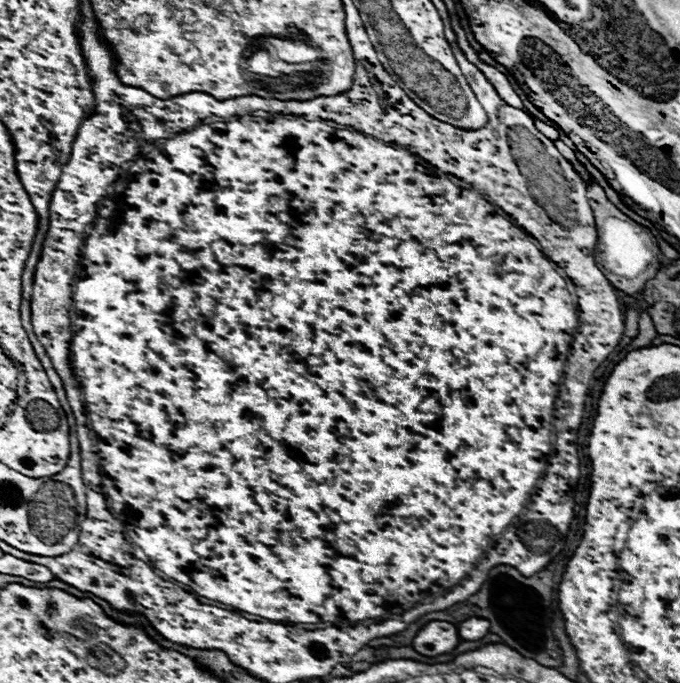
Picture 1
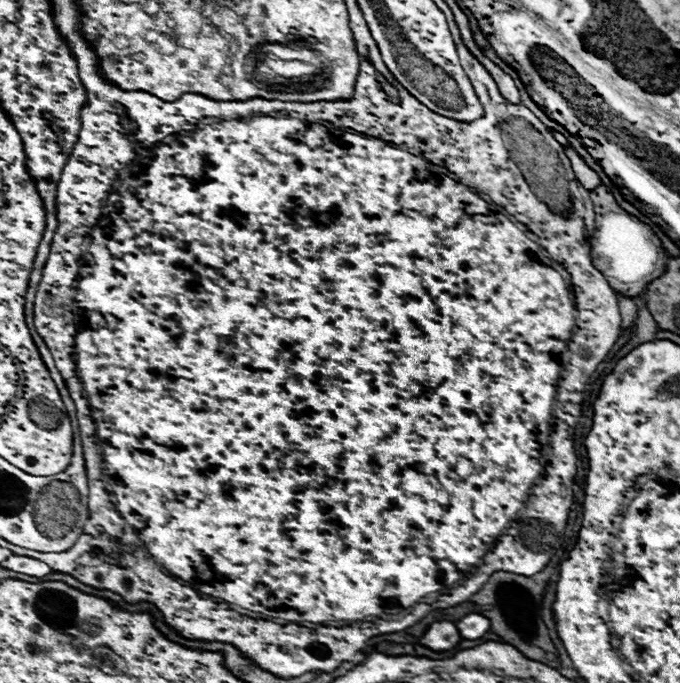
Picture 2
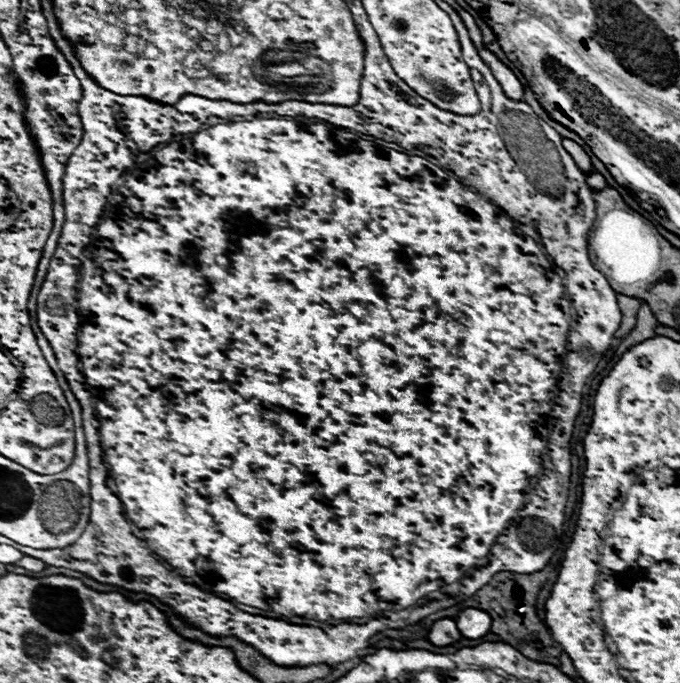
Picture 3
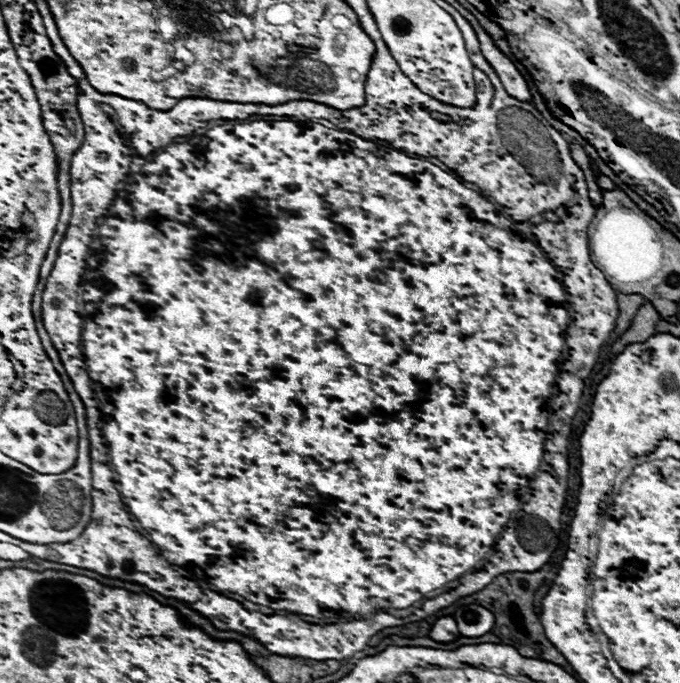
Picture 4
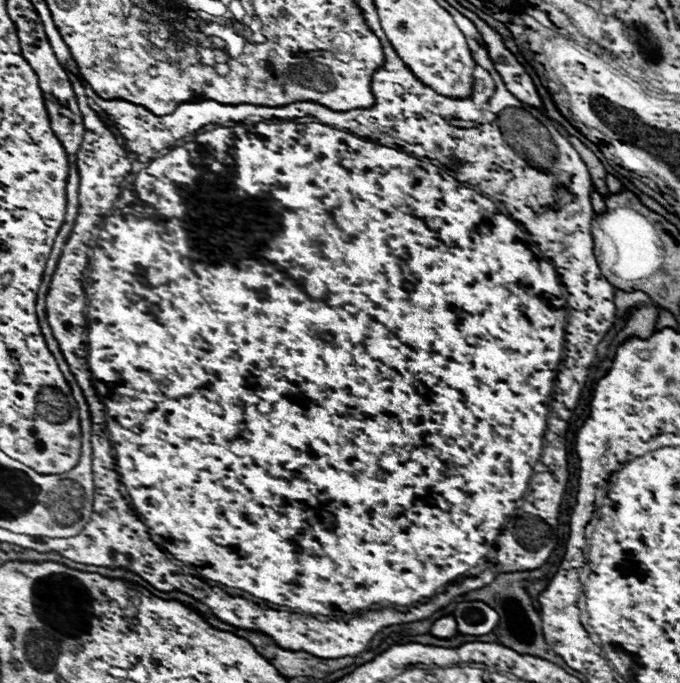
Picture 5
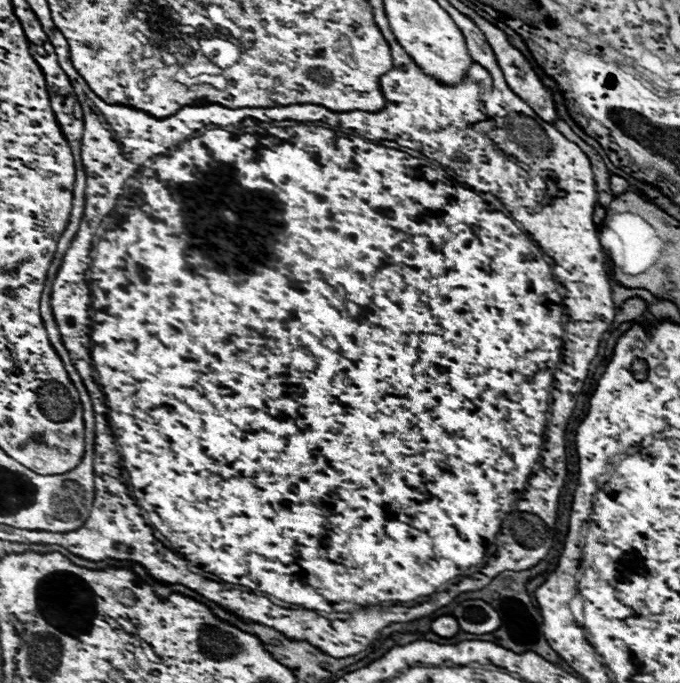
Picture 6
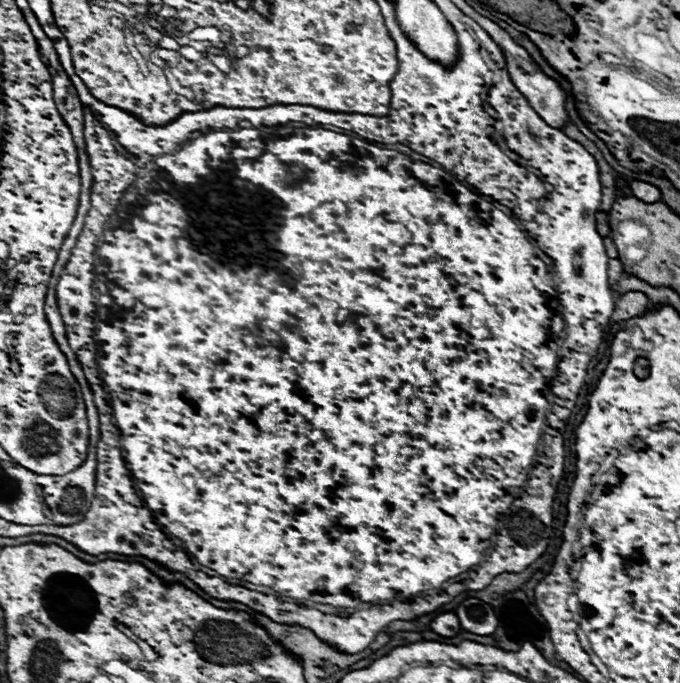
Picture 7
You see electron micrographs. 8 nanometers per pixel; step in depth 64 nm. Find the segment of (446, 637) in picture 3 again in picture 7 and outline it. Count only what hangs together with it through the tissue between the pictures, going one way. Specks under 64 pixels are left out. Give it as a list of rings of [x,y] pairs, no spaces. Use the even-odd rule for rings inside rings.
[[[444,612],[430,622],[430,630],[444,636],[444,638],[452,638],[460,632],[460,622],[454,612]]]

